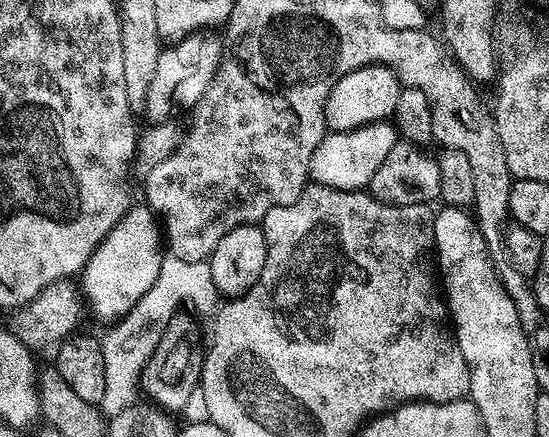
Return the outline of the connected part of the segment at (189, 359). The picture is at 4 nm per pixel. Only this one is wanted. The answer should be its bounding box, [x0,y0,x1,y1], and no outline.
[142,312,206,410]

